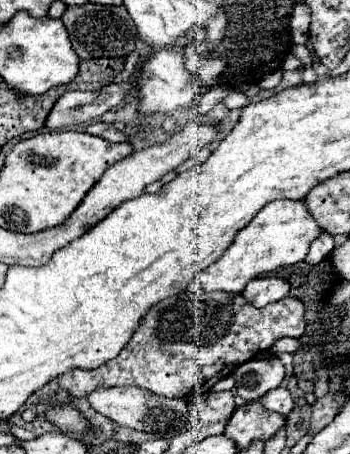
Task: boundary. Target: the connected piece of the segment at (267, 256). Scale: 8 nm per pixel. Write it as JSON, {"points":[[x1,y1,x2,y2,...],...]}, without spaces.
{"points":[[292,199,270,201,268,205,260,209,260,213,254,215,254,219,244,229,236,233,232,245,224,251,224,255,198,275,198,281,204,291,240,293,248,281,264,273,270,273,278,267,304,261,310,243,322,233,324,229,310,215,302,199,300,201,292,201]]}

